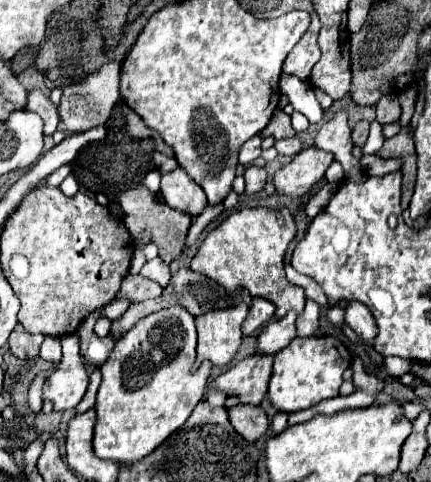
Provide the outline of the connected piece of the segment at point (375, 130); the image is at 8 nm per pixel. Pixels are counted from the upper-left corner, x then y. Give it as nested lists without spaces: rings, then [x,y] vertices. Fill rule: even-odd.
[[[376,120],[370,122],[370,130],[366,144],[362,146],[362,154],[376,154],[382,144],[384,144],[384,136],[382,136],[383,125]]]

